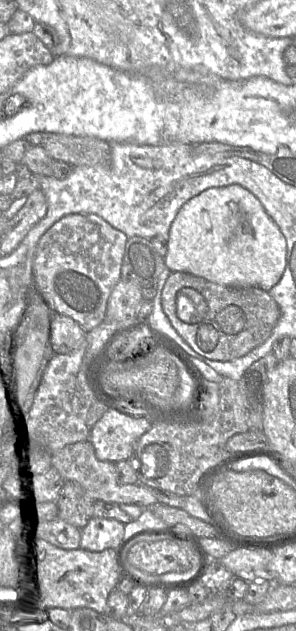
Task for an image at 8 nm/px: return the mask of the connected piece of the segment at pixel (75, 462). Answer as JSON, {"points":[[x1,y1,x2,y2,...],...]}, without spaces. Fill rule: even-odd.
{"points":[[89,440,68,444,55,455,55,469,65,482,76,482,92,500,102,500,116,504,139,505,150,507,157,503,157,499,146,486,137,484,122,484,118,481,115,463,101,461,96,457,93,445]]}

